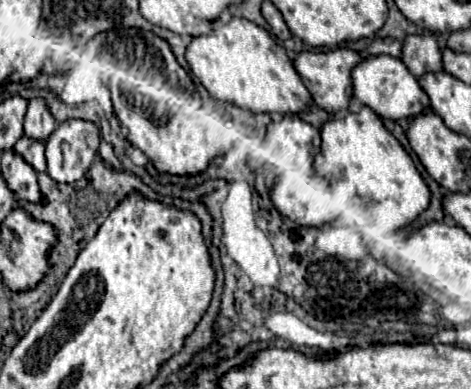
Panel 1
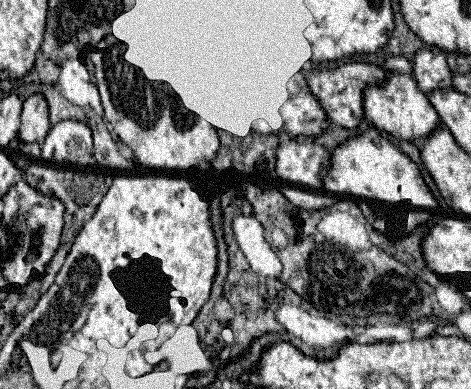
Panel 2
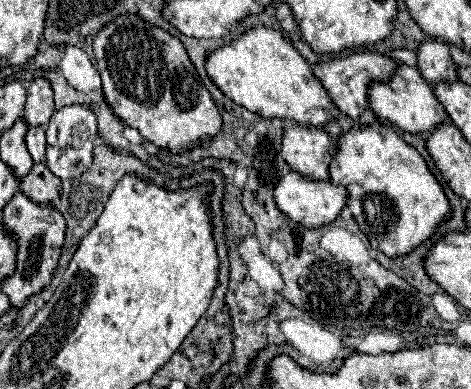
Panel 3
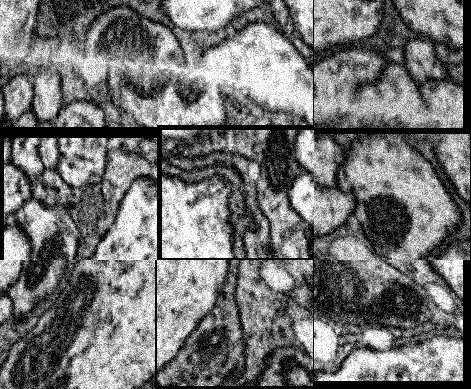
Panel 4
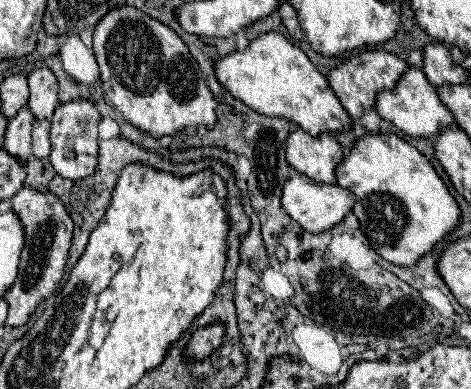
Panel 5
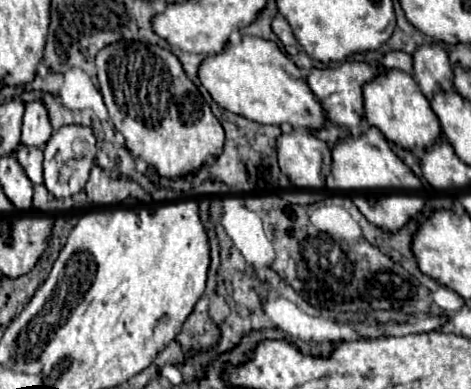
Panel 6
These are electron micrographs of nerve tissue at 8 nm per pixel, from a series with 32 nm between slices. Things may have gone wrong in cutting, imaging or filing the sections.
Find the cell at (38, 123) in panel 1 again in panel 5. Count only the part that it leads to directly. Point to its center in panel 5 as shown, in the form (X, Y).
(43, 87)

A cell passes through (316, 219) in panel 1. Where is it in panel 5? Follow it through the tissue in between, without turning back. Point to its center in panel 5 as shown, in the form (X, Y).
(317, 206)

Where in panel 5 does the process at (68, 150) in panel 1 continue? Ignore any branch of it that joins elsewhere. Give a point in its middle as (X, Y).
(74, 127)

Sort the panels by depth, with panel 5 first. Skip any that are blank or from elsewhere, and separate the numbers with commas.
5, 4, 3, 2, 6, 1

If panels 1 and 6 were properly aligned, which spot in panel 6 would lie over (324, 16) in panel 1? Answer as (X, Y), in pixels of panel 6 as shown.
(332, 29)

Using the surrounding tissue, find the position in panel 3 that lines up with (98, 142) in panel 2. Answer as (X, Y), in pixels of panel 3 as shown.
(101, 126)

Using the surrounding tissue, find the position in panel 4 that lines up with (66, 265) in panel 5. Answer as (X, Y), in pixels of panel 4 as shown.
(70, 266)

